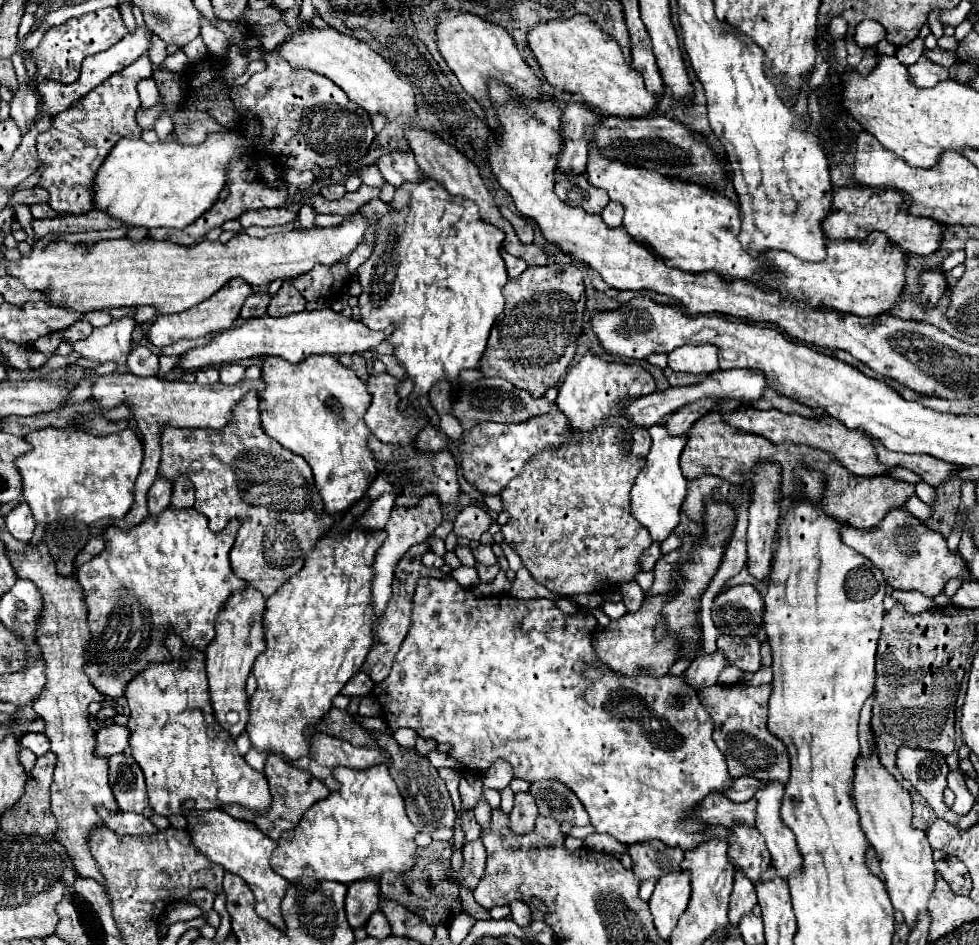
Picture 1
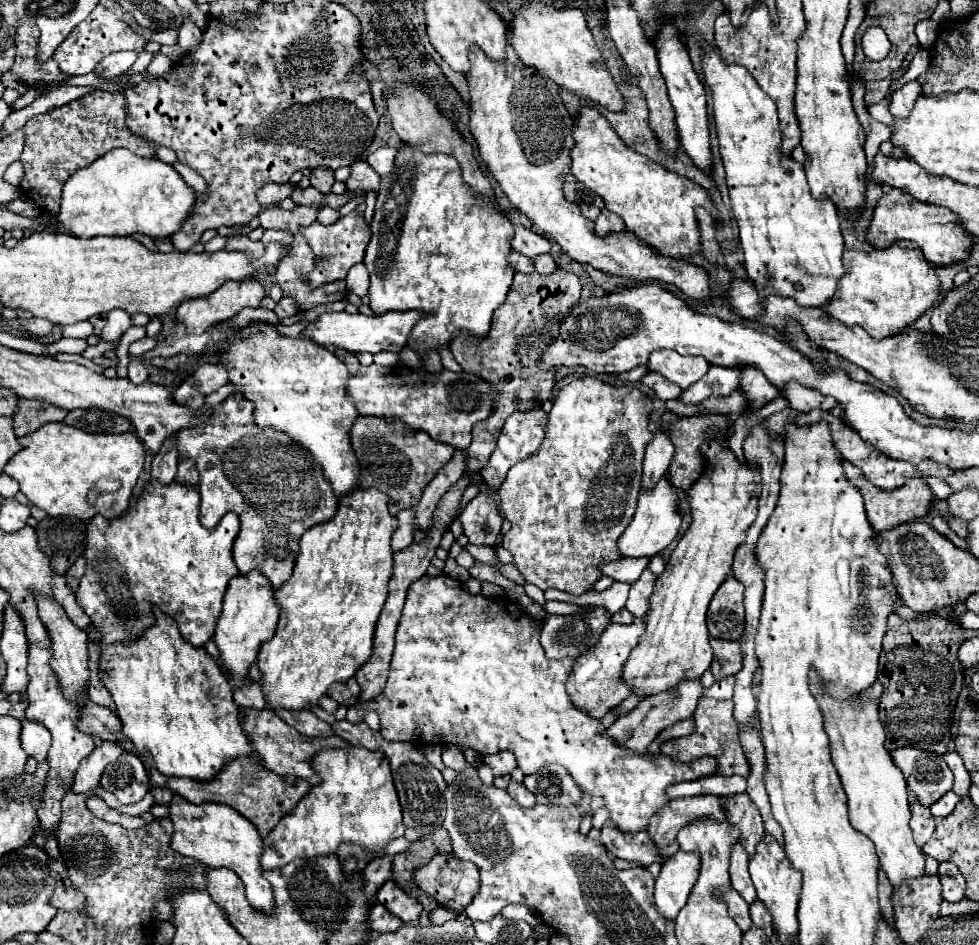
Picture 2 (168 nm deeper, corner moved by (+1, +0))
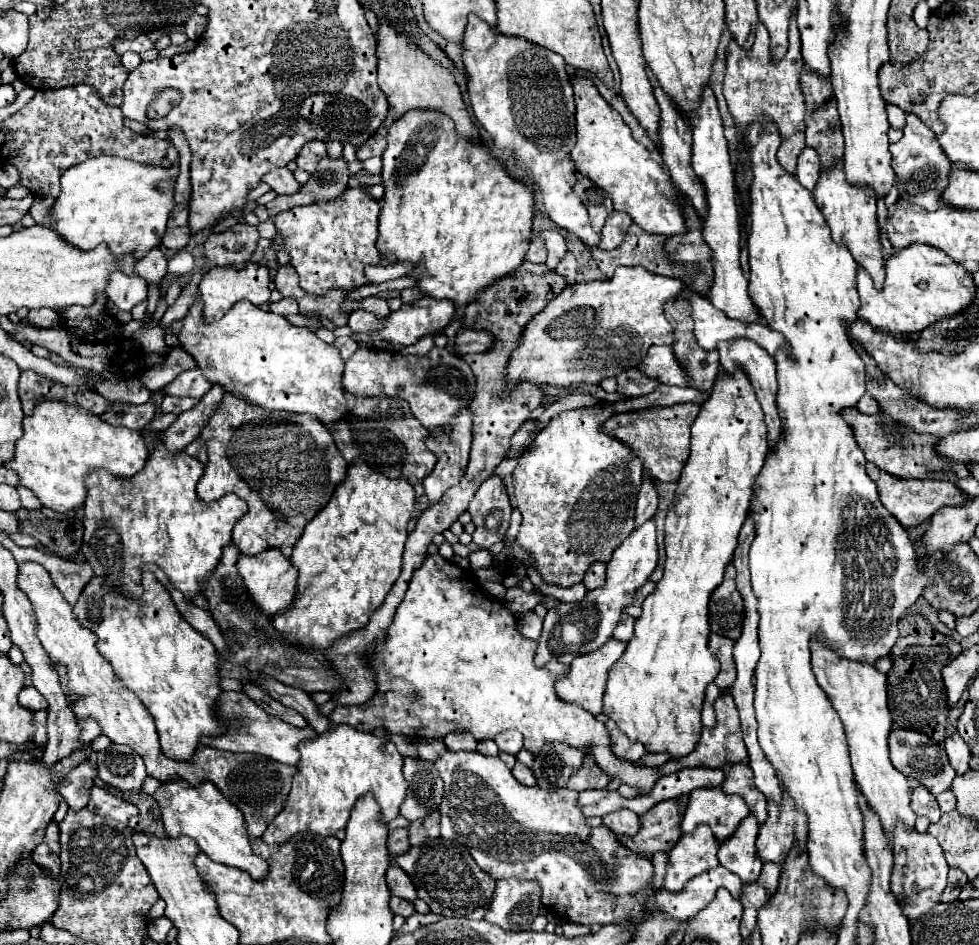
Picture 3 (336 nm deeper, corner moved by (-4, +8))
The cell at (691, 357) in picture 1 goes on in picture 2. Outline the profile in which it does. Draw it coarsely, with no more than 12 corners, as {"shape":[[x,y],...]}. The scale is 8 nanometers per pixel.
{"shape":[[654,351],[646,363],[668,381],[690,387],[710,367],[704,357]]}

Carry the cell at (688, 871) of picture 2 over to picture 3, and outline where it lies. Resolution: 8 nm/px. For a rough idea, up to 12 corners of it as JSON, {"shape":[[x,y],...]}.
{"shape":[[707,825],[669,851],[665,889],[677,893],[717,867],[719,843]]}

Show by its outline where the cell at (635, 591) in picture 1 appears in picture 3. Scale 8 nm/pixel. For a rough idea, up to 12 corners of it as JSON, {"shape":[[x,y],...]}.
{"shape":[[623,613],[613,637],[627,643],[635,619]]}

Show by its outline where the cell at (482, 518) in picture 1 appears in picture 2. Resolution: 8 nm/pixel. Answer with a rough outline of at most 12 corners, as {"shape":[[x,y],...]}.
{"shape":[[480,491],[460,513],[474,545],[494,545],[502,517]]}

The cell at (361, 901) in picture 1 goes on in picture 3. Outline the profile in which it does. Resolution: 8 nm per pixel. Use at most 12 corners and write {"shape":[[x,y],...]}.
{"shape":[[395,829],[389,837],[391,855],[405,853],[409,845],[409,831]]}

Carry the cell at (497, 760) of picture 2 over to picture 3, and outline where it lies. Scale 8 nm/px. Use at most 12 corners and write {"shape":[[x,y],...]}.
{"shape":[[503,733],[495,737],[501,751],[517,755],[523,747],[523,735]]}

